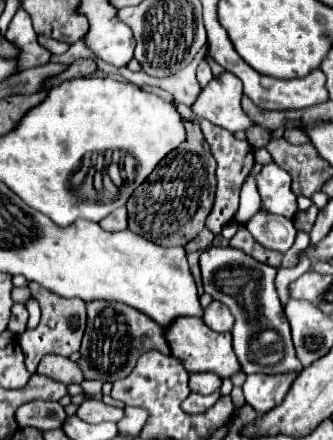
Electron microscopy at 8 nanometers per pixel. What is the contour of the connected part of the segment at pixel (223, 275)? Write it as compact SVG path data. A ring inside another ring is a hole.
M209 247L201 253L199 257L201 265L201 275L203 275L203 289L209 293L213 299L225 303L233 317L235 317L235 327L231 331L233 335L233 351L239 357L241 369L245 375L253 373L263 373L263 375L283 375L283 373L301 373L303 365L295 355L293 343L291 343L291 333L289 333L289 323L285 319L281 301L277 297L275 289L275 275L277 269L265 263L255 261L241 249L233 247ZM265 325L265 329L275 329L281 337L281 351L267 351L267 353L253 353L251 343L257 339L255 327Z

